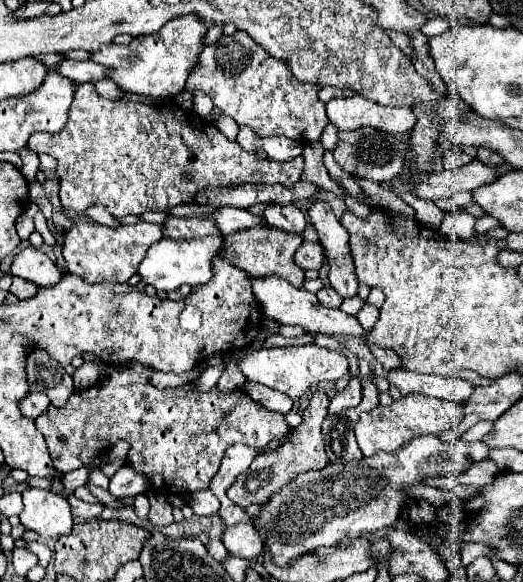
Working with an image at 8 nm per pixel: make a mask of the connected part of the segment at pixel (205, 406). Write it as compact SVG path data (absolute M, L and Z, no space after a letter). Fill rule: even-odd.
M134 361L124 365L110 365L106 379L98 381L90 389L72 393L68 403L60 409L50 405L38 417L38 431L44 435L50 457L62 473L84 467L86 463L90 463L90 459L94 459L94 455L98 455L98 451L110 451L120 439L124 439L130 443L130 451L126 457L128 467L144 475L154 489L184 497L210 487L210 479L218 471L222 455L230 445L246 443L250 447L262 449L266 447L266 443L282 439L282 435L288 435L292 431L284 413L266 409L264 405L252 401L244 391L224 393L218 387L212 387L208 393L194 391L192 381L180 387L160 389L150 381L152 371L152 367Z

